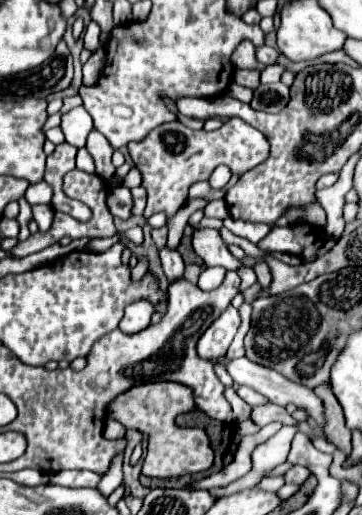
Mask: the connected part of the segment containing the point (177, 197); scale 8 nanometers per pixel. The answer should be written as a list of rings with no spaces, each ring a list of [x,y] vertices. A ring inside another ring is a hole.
[[[229,118],[215,132],[195,132],[173,120],[169,124],[157,126],[157,130],[151,130],[143,140],[129,142],[127,148],[141,172],[141,186],[147,190],[147,206],[143,212],[145,218],[157,212],[165,212],[167,220],[171,220],[185,204],[191,184],[207,180],[215,166],[225,164],[233,174],[243,174],[269,156],[269,142],[241,118]]]

